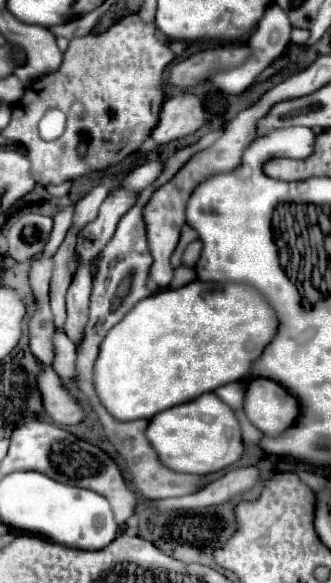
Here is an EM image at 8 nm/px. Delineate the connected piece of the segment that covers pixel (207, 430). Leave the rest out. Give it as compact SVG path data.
M213 392L157 414L149 422L147 434L157 454L161 454L161 462L177 472L213 474L239 462L243 456L239 420L235 412Z

